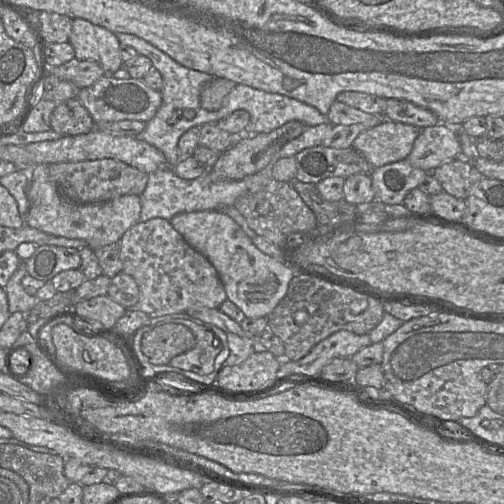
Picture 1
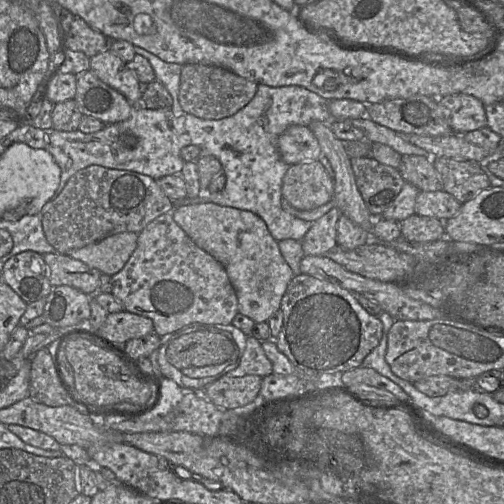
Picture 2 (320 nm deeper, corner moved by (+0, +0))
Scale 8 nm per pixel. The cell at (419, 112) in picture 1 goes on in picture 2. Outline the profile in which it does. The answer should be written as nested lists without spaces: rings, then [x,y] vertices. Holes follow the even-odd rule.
[[[466,94],[439,97],[438,107],[454,133],[465,134],[487,126],[484,104]]]

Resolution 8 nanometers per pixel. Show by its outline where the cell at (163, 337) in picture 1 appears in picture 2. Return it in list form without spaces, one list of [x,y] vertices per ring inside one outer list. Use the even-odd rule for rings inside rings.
[[[195,331],[170,341],[166,357],[170,364],[181,370],[218,365],[227,361],[230,365],[238,358],[238,351],[239,347],[228,331]]]

